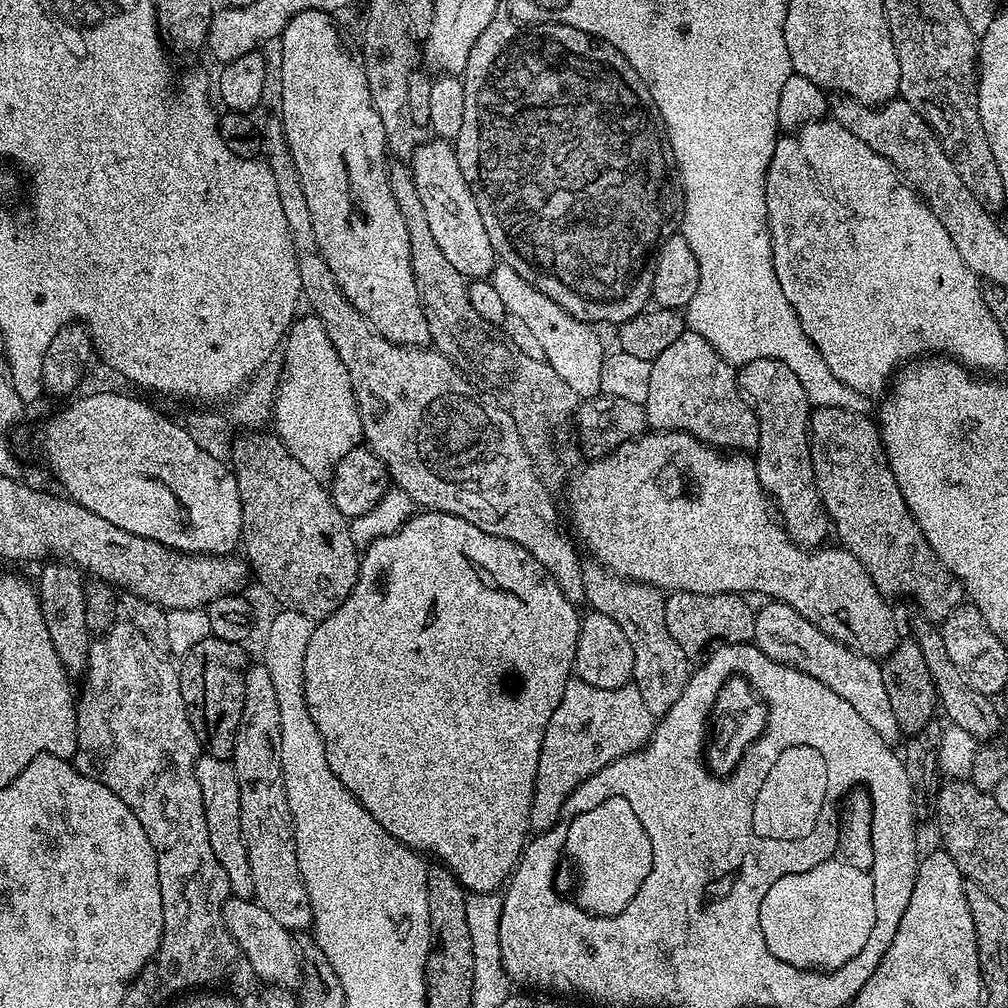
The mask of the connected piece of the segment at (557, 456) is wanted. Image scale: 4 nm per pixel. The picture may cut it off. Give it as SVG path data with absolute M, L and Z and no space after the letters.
M392 174L388 181L394 202L398 202L402 222L406 222L406 234L410 234L410 262L426 326L430 330L431 347L441 352L469 384L485 397L492 396L488 398L508 411L536 471L549 485L563 485L582 464L582 453L574 439L572 425L578 407L574 390L554 374L547 362L526 357L474 310L468 297L466 277L454 270L446 254L442 254L430 231L426 209L422 207L422 198L418 198L411 175Z

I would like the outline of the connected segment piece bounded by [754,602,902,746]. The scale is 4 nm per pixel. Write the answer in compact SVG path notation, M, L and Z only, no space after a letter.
M768 602L765 605L764 609L756 612L754 626L754 643L762 650L762 654L766 654L766 658L775 664L790 666L834 690L834 694L849 704L852 712L858 714L858 718L866 722L878 738L882 738L889 746L895 745L895 740L901 739L902 733L893 707L890 706L881 665L873 657L862 656L839 644L818 626L814 626L814 622L802 618L802 614L798 614L798 610L789 604Z

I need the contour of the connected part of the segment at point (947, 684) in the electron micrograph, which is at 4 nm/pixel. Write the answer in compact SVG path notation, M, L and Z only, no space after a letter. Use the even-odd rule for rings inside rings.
M916 614L912 620L911 639L921 648L922 656L926 662L926 667L933 676L933 682L936 684L936 699L939 707L944 707L944 712L949 716L951 723L955 727L966 730L978 742L992 742L997 739L1000 732L1000 712L996 709L997 701L986 694L978 694L966 678L954 666L954 661L946 651L946 642L942 638L939 627L933 621L928 620L923 614Z

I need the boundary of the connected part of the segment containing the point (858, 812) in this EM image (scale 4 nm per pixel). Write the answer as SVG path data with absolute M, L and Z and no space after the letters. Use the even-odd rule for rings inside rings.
M850 782L850 787L840 791L840 796L834 798L832 804L832 813L834 814L834 843L832 843L832 852L824 855L824 860L815 860L810 862L808 868L799 870L786 870L784 876L775 876L770 878L768 888L764 888L764 896L760 896L760 904L756 904L756 932L760 932L760 944L764 944L764 952L776 960L776 964L784 964L784 968L792 968L792 972L800 972L800 976L833 976L834 972L840 968L848 968L848 963L864 948L868 948L868 940L872 940L872 932L880 928L880 903L878 903L878 813L874 810L874 801L872 801L872 787L870 782ZM824 864L844 864L844 868L856 868L860 876L868 876L868 884L872 884L872 928L868 928L868 936L864 936L864 944L848 956L848 960L840 960L840 964L792 964L792 960L784 960L784 956L776 956L772 952L772 944L768 944L768 936L764 936L764 900L768 900L768 892L780 884L780 880L788 880L788 876L808 876L808 872L816 872L816 868L824 868Z

